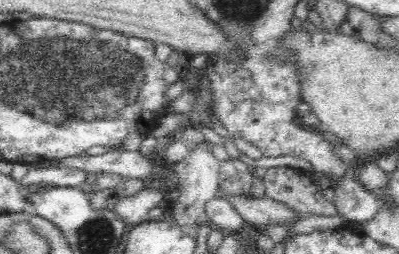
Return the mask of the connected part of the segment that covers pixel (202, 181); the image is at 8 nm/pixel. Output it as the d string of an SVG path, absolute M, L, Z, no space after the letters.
M204 141L196 145L194 149L190 150L189 155L183 161L170 164L170 170L179 179L179 191L181 192L179 199L177 199L177 205L171 209L170 219L185 230L187 229L187 225L199 227L200 225L209 223L209 219L205 216L204 208L207 201L216 198L216 192L219 189L221 161L214 156L213 151L208 149L208 144L212 145L209 141Z

